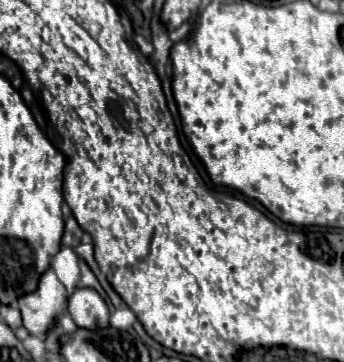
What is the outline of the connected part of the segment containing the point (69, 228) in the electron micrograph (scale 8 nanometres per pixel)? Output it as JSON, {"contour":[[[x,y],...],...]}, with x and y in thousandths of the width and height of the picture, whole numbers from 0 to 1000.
{"contour":[[[215,597],[192,602],[192,613],[186,613],[186,646],[180,646],[180,674],[203,680],[203,685],[221,685],[233,674],[233,657],[238,657],[238,630],[227,624],[221,602]]]}

